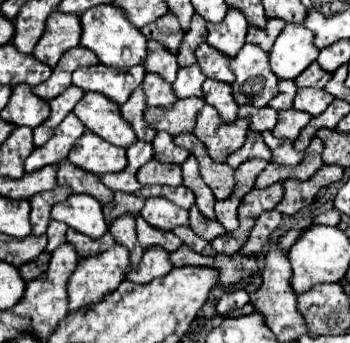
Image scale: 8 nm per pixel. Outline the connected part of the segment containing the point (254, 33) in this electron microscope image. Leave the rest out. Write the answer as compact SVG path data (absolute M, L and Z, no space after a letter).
M267 21L265 29L247 29L247 43L253 43L253 45L259 45L263 51L271 51L275 39L279 37L279 33L283 31L283 23L281 21Z

